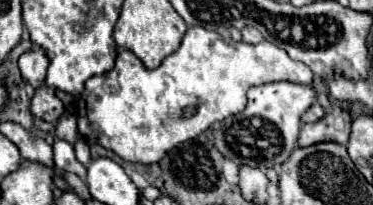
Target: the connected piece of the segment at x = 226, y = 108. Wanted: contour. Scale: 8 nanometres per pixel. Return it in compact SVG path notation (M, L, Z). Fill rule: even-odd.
M189 27L181 41L181 47L175 53L167 55L157 69L149 71L131 51L121 51L117 55L115 67L109 73L91 77L85 83L85 91L81 95L85 97L87 123L79 119L79 133L91 143L99 143L105 149L115 151L121 159L139 161L139 163L157 163L175 145L197 137L199 133L209 129L215 121L223 121L229 115L241 113L247 103L245 93L249 87L273 81L311 85L313 71L305 63L291 59L283 49L279 49L269 41L261 41L257 45L249 45L243 41L237 43L231 39L223 39L219 33L207 31L205 27ZM185 109L195 109L195 111L189 117L185 117Z

